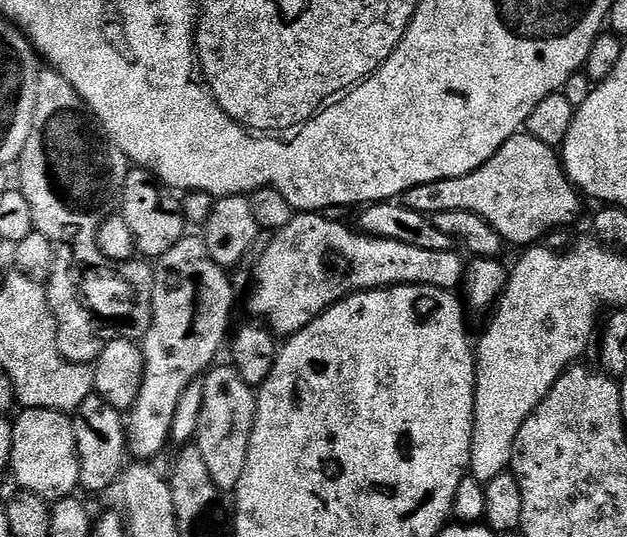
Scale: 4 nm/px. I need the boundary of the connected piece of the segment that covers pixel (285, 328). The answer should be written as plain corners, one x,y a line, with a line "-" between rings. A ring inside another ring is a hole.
298,214
295,215
292,222
288,222
288,226
284,226
284,230
273,233
268,250
264,250
264,258
260,258
258,265
252,269
254,276
254,289
250,292
250,308
255,312
259,321
265,322
270,331
282,338
289,338
294,333
304,330
304,326
312,323
318,315
324,310
328,310
336,302
340,302
346,296
351,296
353,292
367,292
369,288
391,288
394,284
427,284
428,286
436,286
443,288
449,292
454,292
463,287
464,281
467,279
467,261
462,261
454,250
420,250
420,246
408,246
408,242
396,242
395,240
385,240
384,238
376,238
368,236
361,231
355,230
353,227
345,228
342,224
337,224
334,220
329,220
326,214

